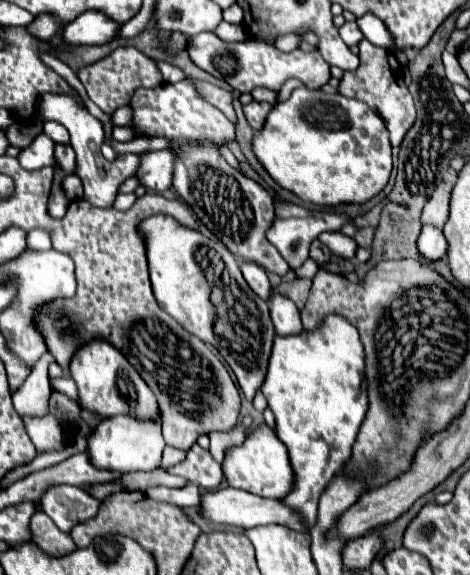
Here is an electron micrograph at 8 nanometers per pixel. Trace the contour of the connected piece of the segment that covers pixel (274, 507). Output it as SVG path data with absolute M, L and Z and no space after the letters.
M219 488L213 492L205 492L201 494L201 518L205 518L207 522L213 524L229 524L229 526L237 526L237 528L253 528L253 526L263 526L263 524L283 524L289 526L293 530L303 530L301 526L301 516L293 510L289 510L287 506L279 504L279 500L271 500L271 498L261 498L255 496L251 492L243 492L243 490L235 490L235 488Z

